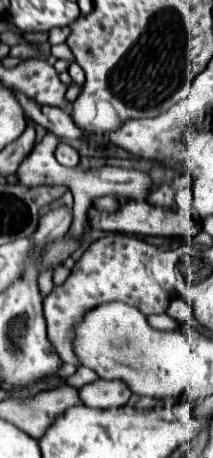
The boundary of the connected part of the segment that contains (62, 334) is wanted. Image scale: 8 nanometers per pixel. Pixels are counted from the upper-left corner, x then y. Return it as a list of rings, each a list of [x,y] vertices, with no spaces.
[[[105,236],[91,244],[91,248],[81,256],[79,264],[75,264],[69,278],[63,282],[63,286],[57,286],[55,292],[51,292],[45,302],[45,320],[47,320],[47,336],[53,348],[57,350],[59,358],[69,364],[77,364],[77,358],[73,356],[73,324],[89,310],[105,302],[121,300],[135,308],[139,308],[145,316],[151,314],[165,314],[171,302],[171,296],[153,280],[147,264],[149,254],[155,254],[157,248],[153,248],[147,242],[141,242],[133,236]]]

